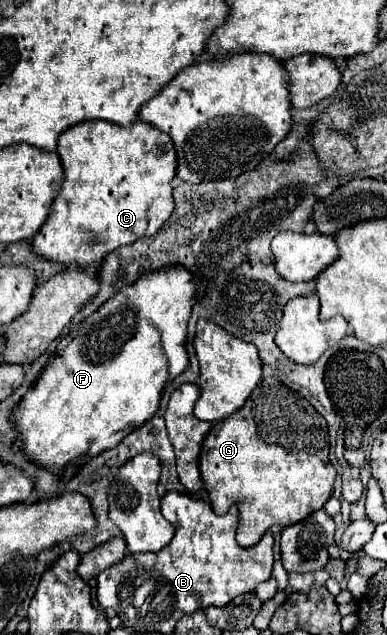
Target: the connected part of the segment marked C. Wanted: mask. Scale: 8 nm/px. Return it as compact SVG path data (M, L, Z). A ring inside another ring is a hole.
M85 120L81 124L75 124L73 128L67 128L59 136L57 154L59 154L63 170L65 170L65 182L61 186L59 196L55 198L55 202L51 206L47 222L41 226L41 230L37 232L37 236L31 242L35 254L39 254L39 256L43 256L47 260L53 260L53 262L63 262L63 264L75 262L79 266L93 266L93 264L99 264L115 248L119 248L123 244L133 244L141 236L153 236L165 224L165 220L169 220L169 216L173 212L173 186L171 186L171 180L175 178L175 170L177 170L177 152L175 152L175 144L173 144L171 136L165 134L165 132L161 132L159 128L153 128L151 124L145 124L143 120L135 120L127 128L121 128L119 124L109 124L107 120Z

